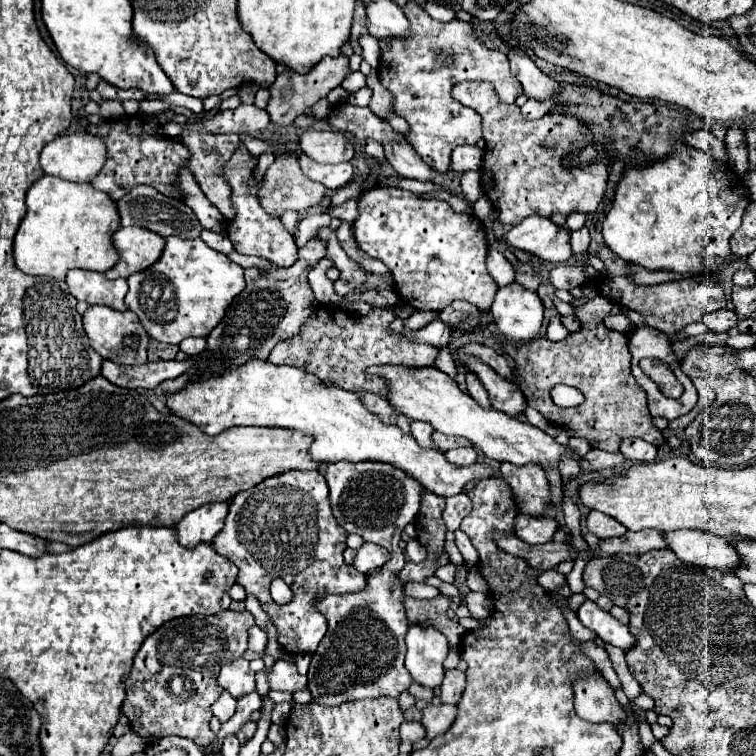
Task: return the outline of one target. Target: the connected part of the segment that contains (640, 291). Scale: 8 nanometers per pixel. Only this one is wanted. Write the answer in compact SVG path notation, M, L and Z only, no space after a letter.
M606 247L600 249L600 255L602 255L600 259L606 263L606 267L610 271L608 277L600 277L600 281L592 281L600 289L600 293L604 297L612 299L620 307L634 309L634 311L642 313L650 327L666 333L668 337L674 337L674 333L680 333L690 323L702 321L702 317L706 313L726 307L724 291L716 281L680 279L680 281L668 281L668 283L660 283L660 285L652 285L652 287L634 285L630 279L630 265L628 263L624 263L620 257L616 257Z

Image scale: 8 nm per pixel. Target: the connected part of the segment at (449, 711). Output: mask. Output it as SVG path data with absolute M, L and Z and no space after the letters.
M440 703L440 705L426 705L422 709L422 725L426 729L426 739L434 739L436 735L444 733L452 721L456 717L456 705L446 705L446 703Z

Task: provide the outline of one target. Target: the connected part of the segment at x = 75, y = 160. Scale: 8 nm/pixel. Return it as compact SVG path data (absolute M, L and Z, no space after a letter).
M86 131L60 135L42 149L40 165L42 165L44 173L66 179L66 181L76 181L76 183L92 181L98 175L98 171L102 169L102 165L104 165L104 143L100 143L100 139L92 137Z

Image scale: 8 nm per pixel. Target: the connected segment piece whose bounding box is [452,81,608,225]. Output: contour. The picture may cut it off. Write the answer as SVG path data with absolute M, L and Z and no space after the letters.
M464 83L456 85L454 97L482 115L484 131L484 161L482 161L482 187L490 199L496 219L504 225L516 225L528 215L570 215L576 211L596 211L604 197L608 181L608 161L598 161L584 169L566 169L562 157L582 149L592 133L558 111L548 113L536 121L520 117L516 105L496 101L492 85L488 83Z

